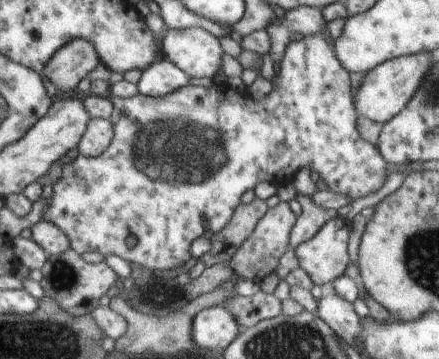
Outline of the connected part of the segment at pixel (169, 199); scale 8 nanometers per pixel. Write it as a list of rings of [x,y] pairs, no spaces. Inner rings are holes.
[[[303,36],[299,41],[289,42],[276,72],[279,76],[275,109],[279,109],[279,113],[275,115],[267,115],[265,111],[253,113],[247,109],[235,109],[235,95],[227,95],[215,86],[205,88],[191,84],[163,97],[141,93],[125,99],[111,96],[114,110],[109,120],[114,136],[110,147],[96,158],[79,154],[73,163],[63,168],[61,180],[53,186],[52,206],[45,211],[42,219],[58,225],[69,238],[70,247],[80,254],[99,251],[104,257],[119,255],[121,259],[151,271],[183,271],[187,261],[195,259],[195,251],[191,251],[191,247],[195,247],[195,239],[207,235],[207,231],[221,231],[241,205],[243,193],[254,189],[261,181],[283,185],[292,181],[302,167],[311,165],[312,171],[317,171],[327,182],[330,191],[343,193],[354,200],[380,189],[389,176],[391,166],[387,165],[376,146],[361,139],[356,127],[359,115],[352,99],[351,73],[341,65],[323,36]],[[167,120],[183,120],[189,126],[207,127],[206,156],[209,165],[206,165],[207,175],[203,179],[177,183],[171,179],[150,178],[138,168],[134,152],[137,136],[148,123]]]

